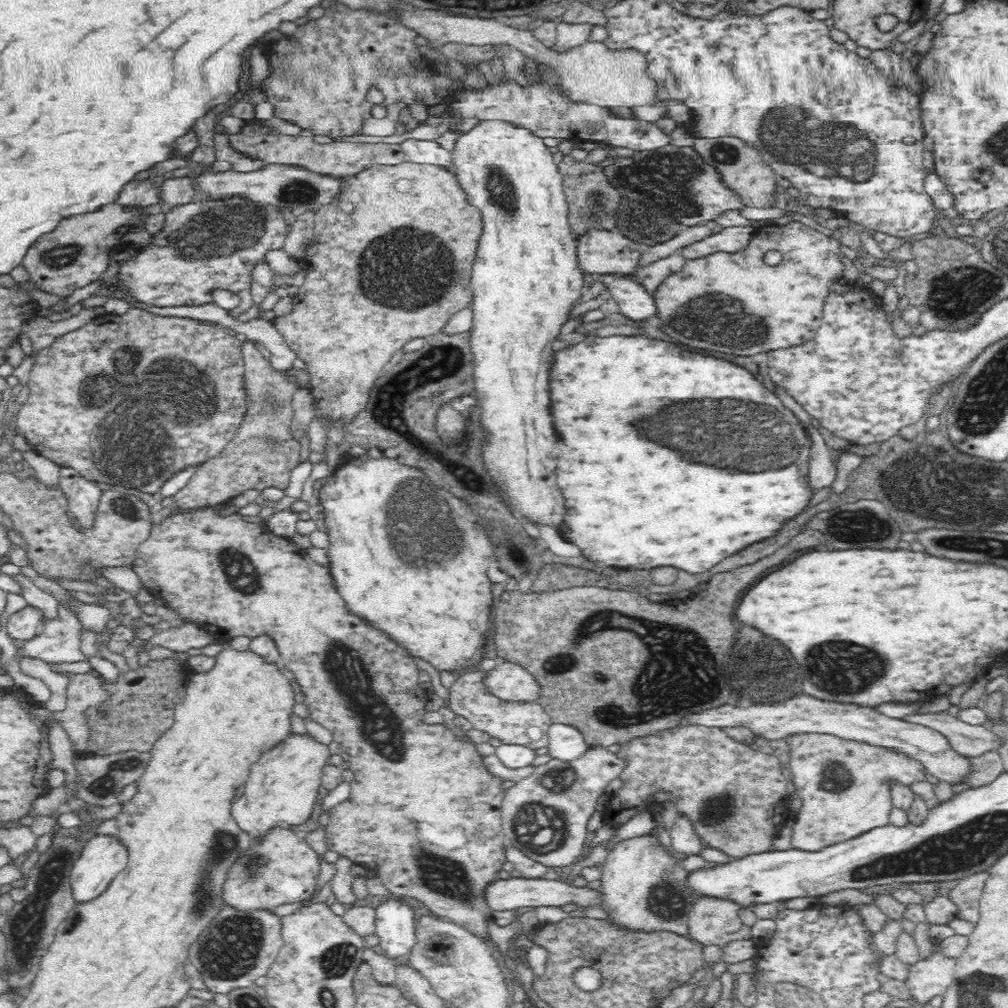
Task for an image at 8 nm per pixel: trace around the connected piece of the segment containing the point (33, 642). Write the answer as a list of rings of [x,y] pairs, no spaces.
[[[59,606],[58,618],[47,619],[41,631],[30,640],[16,643],[14,660],[22,657],[48,663],[78,662],[86,660],[80,649],[80,621],[66,607]]]

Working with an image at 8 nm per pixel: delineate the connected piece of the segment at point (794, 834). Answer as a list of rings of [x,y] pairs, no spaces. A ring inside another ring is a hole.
[[[824,733],[791,735],[786,741],[790,752],[784,759],[792,772],[790,779],[794,780],[795,792],[802,798],[796,803],[802,804],[797,806],[798,817],[789,828],[794,849],[818,852],[872,829],[888,826],[893,807],[890,788],[894,784],[909,787],[915,782],[926,781],[928,772],[922,763],[894,749]]]

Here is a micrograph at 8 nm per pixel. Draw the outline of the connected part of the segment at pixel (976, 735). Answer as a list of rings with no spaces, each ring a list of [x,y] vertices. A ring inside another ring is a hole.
[[[949,711],[940,713],[916,713],[903,717],[908,722],[917,722],[940,732],[948,738],[954,751],[966,757],[977,757],[986,752],[997,751],[1002,746],[990,725],[974,726],[950,715]]]

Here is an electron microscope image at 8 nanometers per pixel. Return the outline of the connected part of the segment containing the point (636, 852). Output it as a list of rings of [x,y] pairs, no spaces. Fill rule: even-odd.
[[[650,832],[615,842],[602,864],[600,879],[602,882],[600,889],[604,895],[603,909],[609,914],[610,923],[631,930],[643,929],[644,932],[663,929],[688,935],[688,910],[694,900],[694,894],[688,887],[691,873],[683,870],[680,863],[676,863],[676,859],[666,852],[666,847]]]

